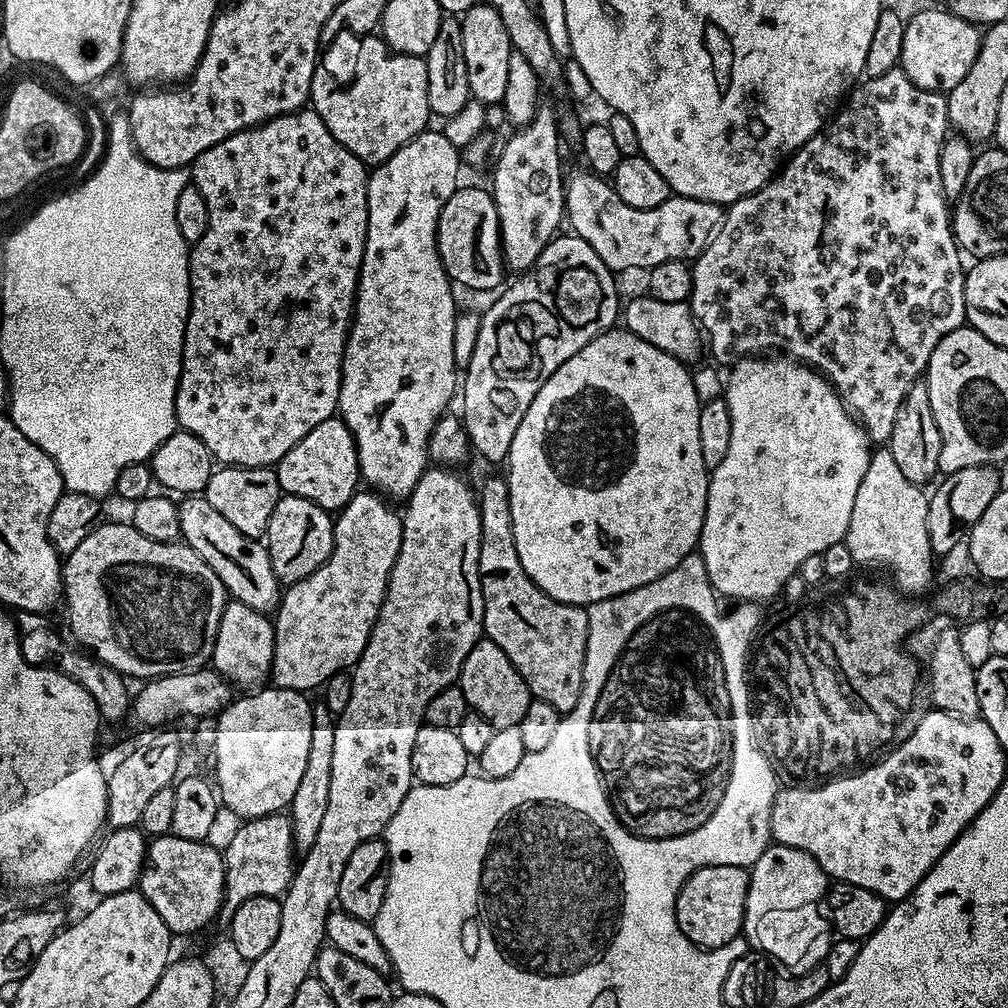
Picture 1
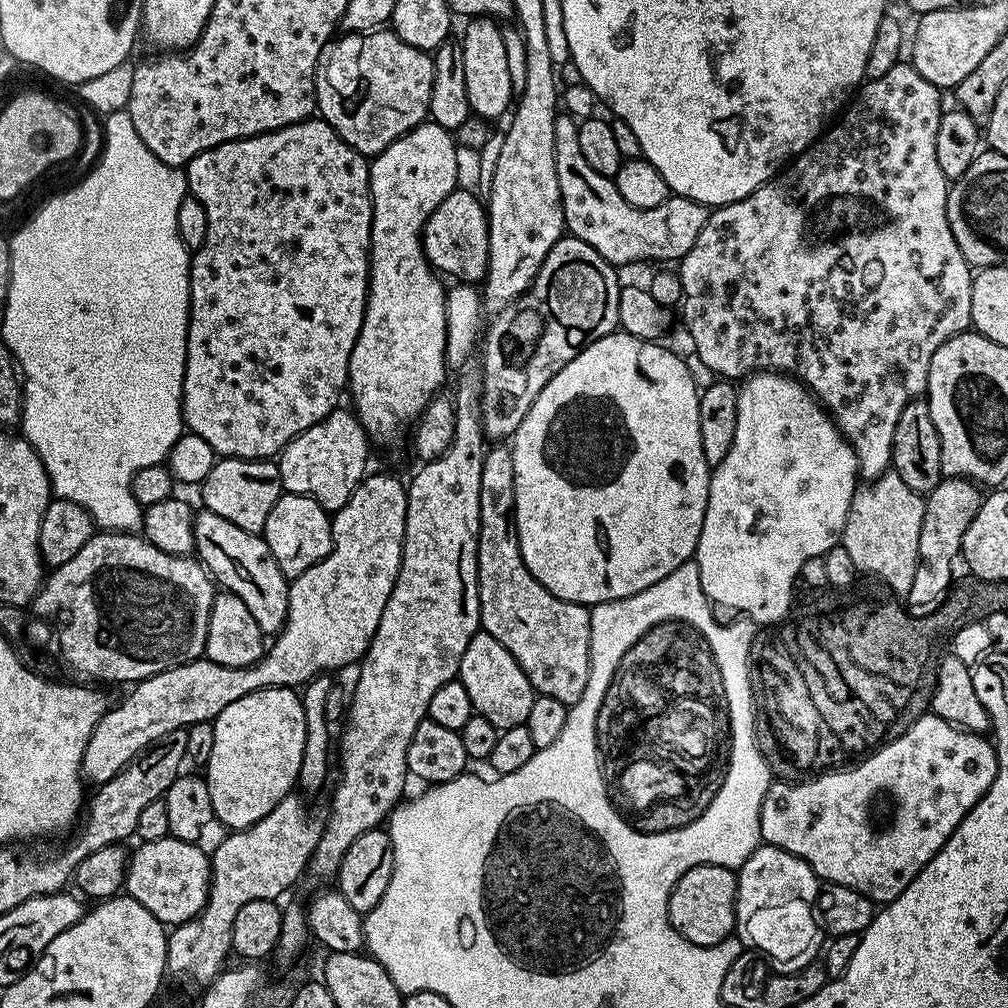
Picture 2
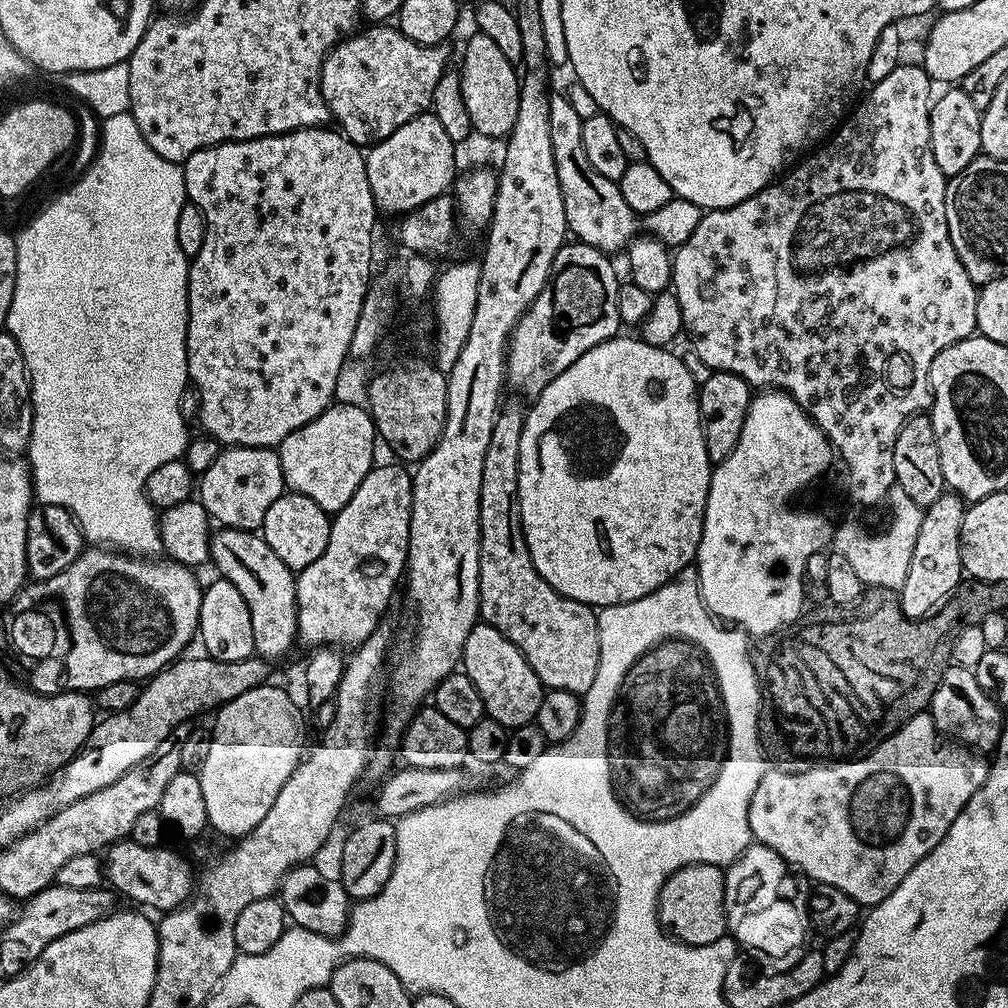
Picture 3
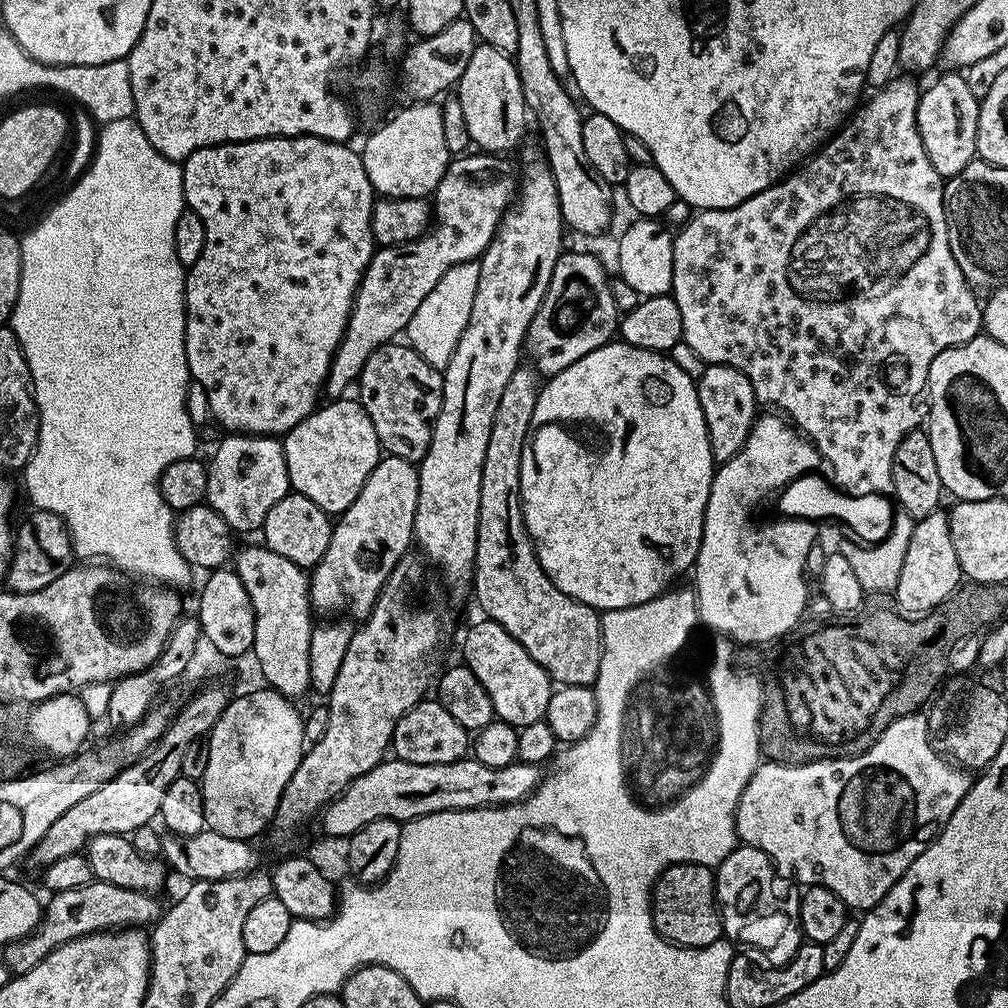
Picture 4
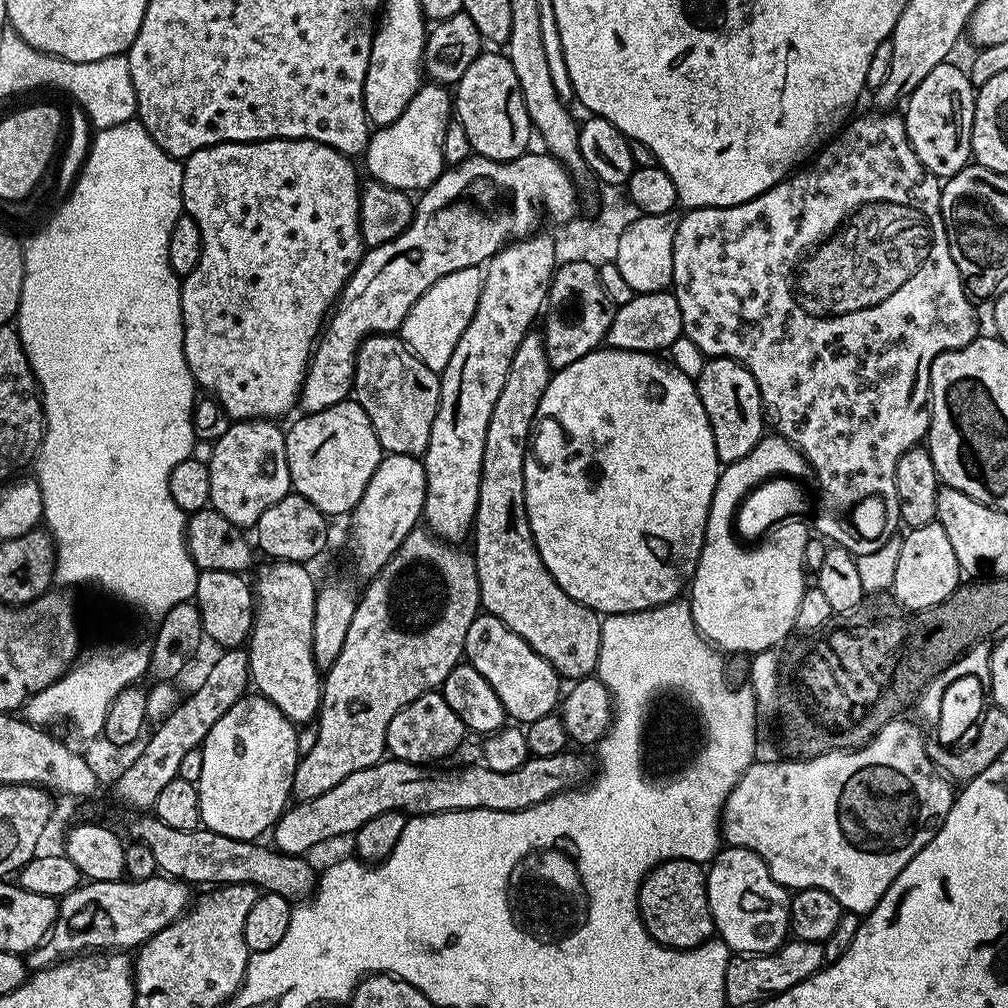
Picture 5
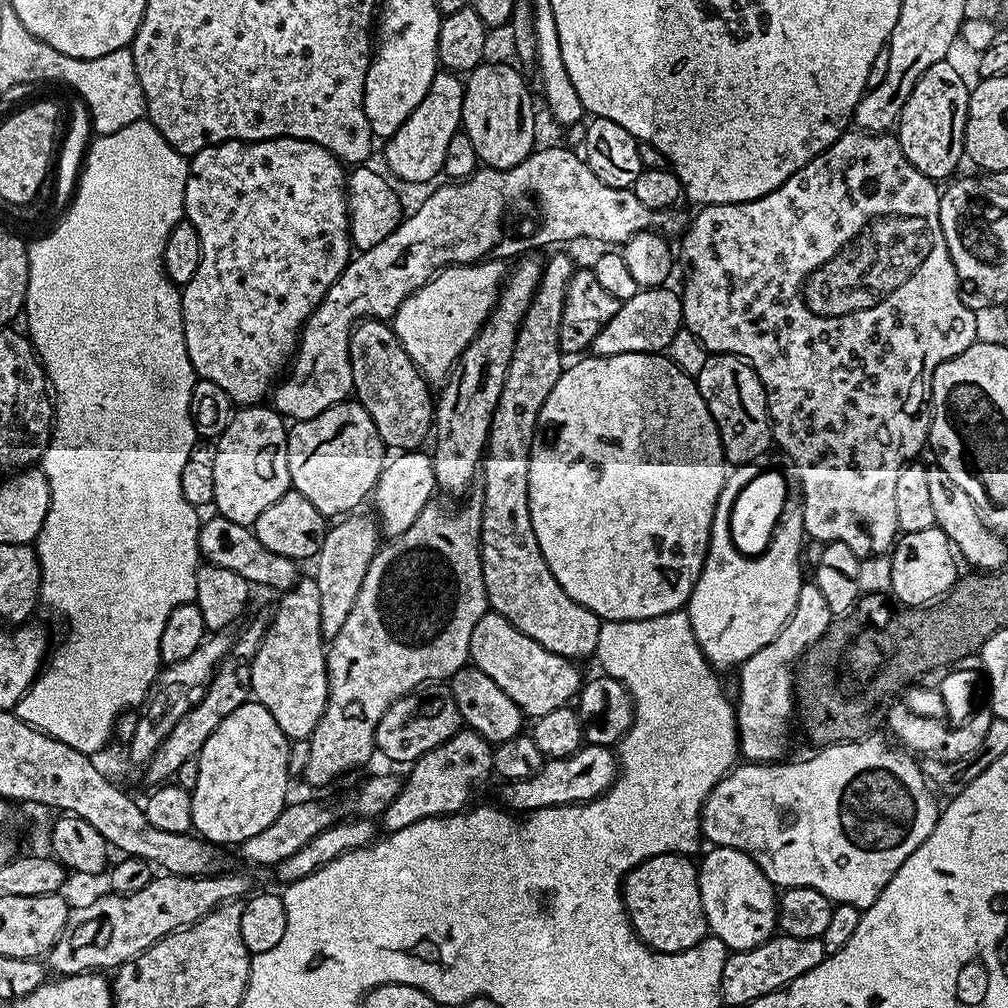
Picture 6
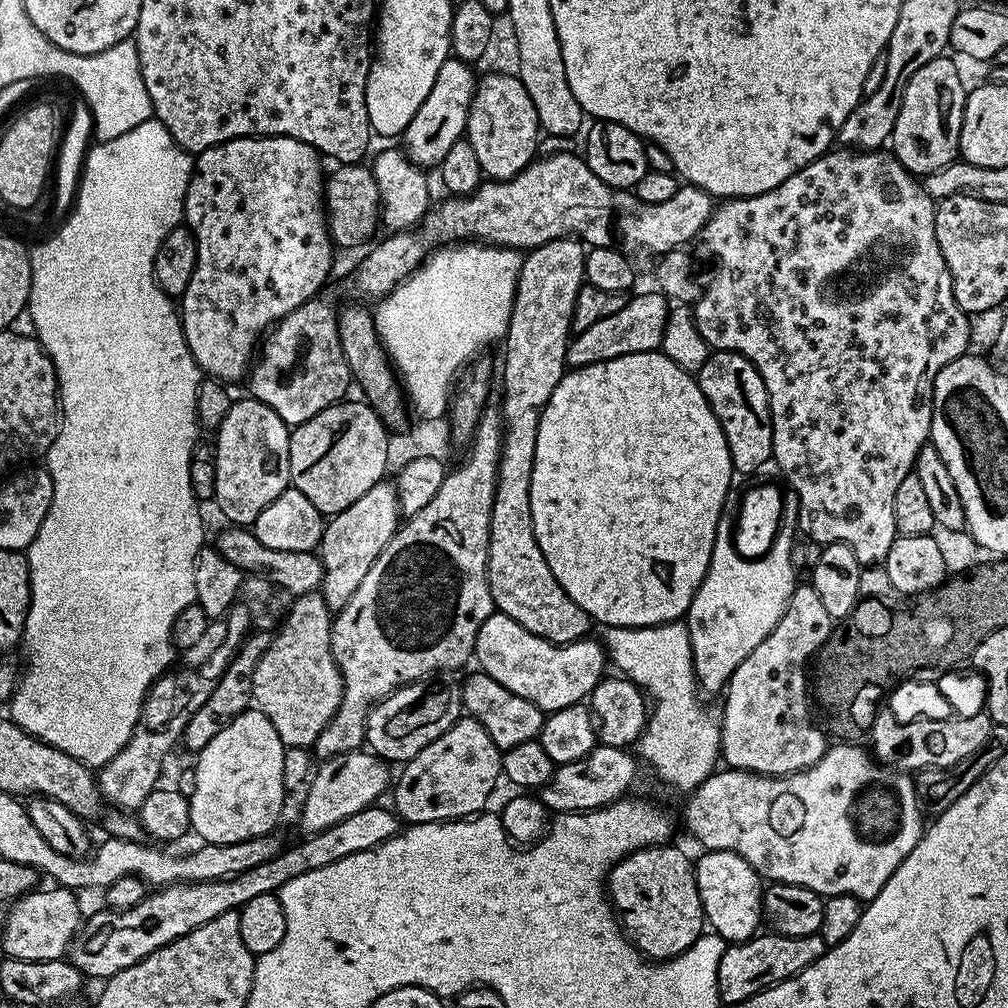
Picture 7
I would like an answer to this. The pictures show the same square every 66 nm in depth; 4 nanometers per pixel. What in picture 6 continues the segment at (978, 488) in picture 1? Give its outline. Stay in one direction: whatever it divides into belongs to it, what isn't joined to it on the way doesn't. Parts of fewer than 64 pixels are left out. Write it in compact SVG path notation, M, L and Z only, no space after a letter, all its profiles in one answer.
M941 528L930 530L914 530L905 532L895 541L890 552L891 595L896 595L901 605L918 608L931 604L947 596L949 590L956 585L957 553L954 551L948 535Z

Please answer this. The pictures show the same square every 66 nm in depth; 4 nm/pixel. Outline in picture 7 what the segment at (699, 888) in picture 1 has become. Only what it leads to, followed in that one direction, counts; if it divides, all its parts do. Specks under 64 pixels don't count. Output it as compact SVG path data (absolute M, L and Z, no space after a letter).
M653 846L639 848L629 856L619 860L608 874L606 891L608 899L620 921L620 927L632 945L645 957L657 962L669 960L671 956L682 954L705 931L704 907L696 885L696 870L693 861L680 848L673 846Z

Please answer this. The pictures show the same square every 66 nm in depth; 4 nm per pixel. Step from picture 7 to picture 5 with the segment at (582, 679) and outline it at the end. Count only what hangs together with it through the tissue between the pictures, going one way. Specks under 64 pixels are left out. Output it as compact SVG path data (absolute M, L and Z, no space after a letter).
M481 614L470 622L470 630L466 630L464 654L467 663L472 664L474 670L478 670L478 674L490 682L490 686L494 686L494 694L502 698L504 711L513 721L527 726L538 718L553 715L562 699L560 673L497 616Z

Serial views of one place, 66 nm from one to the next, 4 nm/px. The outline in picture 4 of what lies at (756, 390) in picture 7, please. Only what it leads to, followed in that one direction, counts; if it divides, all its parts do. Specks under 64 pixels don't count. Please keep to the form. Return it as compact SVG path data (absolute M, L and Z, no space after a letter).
M709 364L705 367L702 378L696 381L698 402L702 402L702 414L706 418L706 430L710 438L712 459L717 465L725 464L744 449L747 436L758 419L758 401L754 386L742 370L725 364Z

